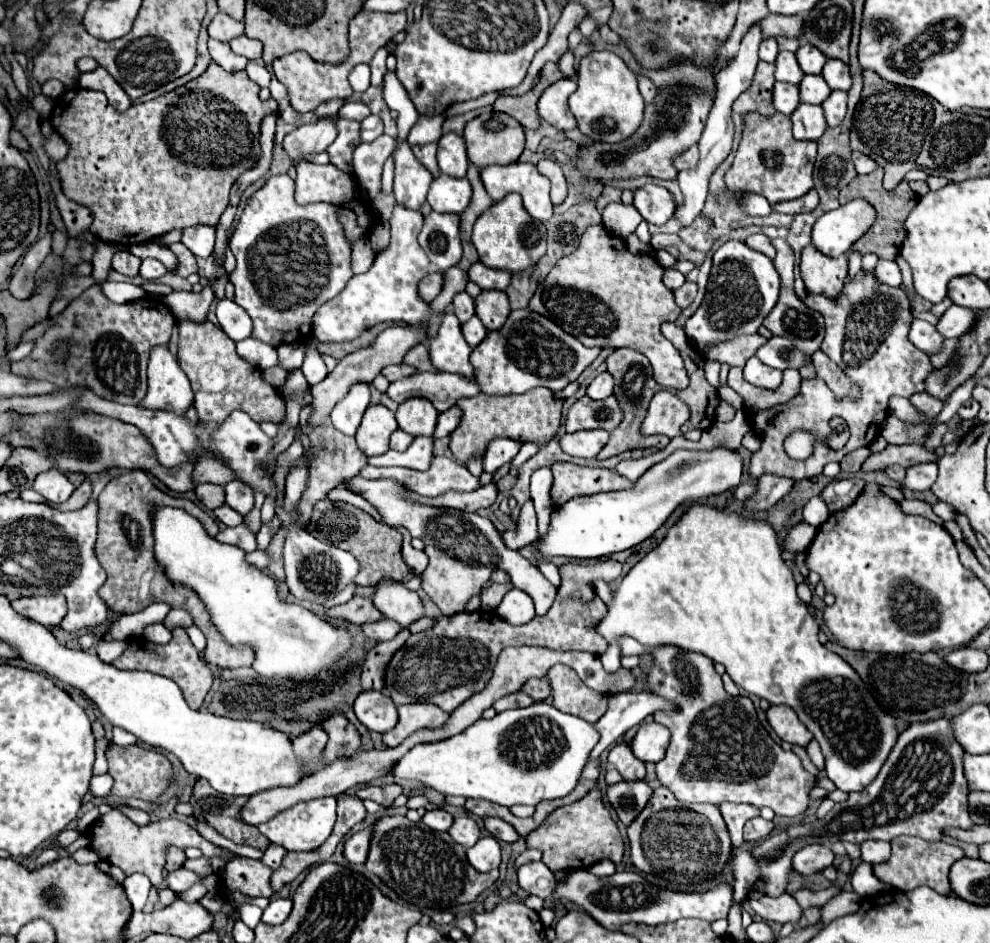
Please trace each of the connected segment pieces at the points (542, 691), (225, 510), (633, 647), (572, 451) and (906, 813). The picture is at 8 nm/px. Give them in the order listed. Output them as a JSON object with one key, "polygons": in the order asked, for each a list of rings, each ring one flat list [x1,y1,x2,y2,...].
{"polygons":[[[530,680,530,682,526,682,522,692,532,696,536,702,540,702,550,696,550,684,548,684,548,680]],[[220,506,220,508,216,508,214,510,214,514,216,514,216,518,220,520,220,522,224,522,226,526,240,526,242,524,242,516,236,512,236,510,232,510,230,506]],[[622,636,620,638,620,646,622,646,622,656,630,656,630,654,652,654,652,648,650,646,642,646,640,642,636,642,634,638,630,636]],[[582,430,574,434,564,434,560,438,560,448,570,456,580,458,596,458,596,454,606,446,608,442,606,430]],[[946,718,908,726,898,736,876,780,872,780,872,784,868,784,862,792,850,794,846,802,836,804,822,820,790,826,752,846,750,854,758,860,758,878,764,882,764,894,774,898,784,894,790,882,794,854,808,844,818,844,820,840,862,844,870,838,892,840,908,834,936,842,942,838,944,826,970,830,974,822,968,814,968,784,962,768,964,750,952,738,950,720]]]}

